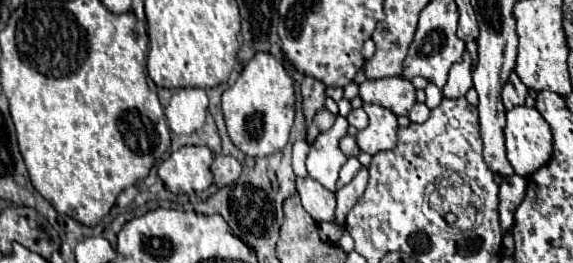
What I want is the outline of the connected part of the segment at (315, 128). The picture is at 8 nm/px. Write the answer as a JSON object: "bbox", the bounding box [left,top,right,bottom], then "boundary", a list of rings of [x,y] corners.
{"bbox":[306,108,336,144],"boundary":[[[322,108],[322,110],[316,114],[314,122],[308,126],[306,142],[308,142],[308,144],[312,144],[312,142],[316,140],[316,134],[322,134],[324,130],[330,130],[330,128],[334,126],[334,120],[336,120],[336,116],[334,116],[334,114],[330,114],[326,108]]]}

